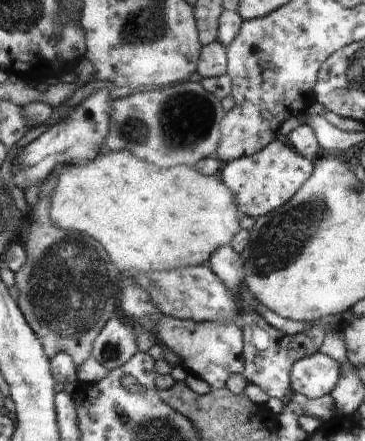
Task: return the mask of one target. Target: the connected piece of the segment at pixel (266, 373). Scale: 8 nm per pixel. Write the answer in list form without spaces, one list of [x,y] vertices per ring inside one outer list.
[[[243,308],[243,354],[246,358],[246,364],[241,374],[247,379],[248,383],[258,385],[268,397],[277,397],[286,401],[293,393],[289,376],[292,365],[303,357],[320,352],[327,325],[332,325],[332,327],[335,324],[341,325],[344,317],[343,315],[324,316],[301,333],[288,335],[282,330],[270,326],[254,308]]]

